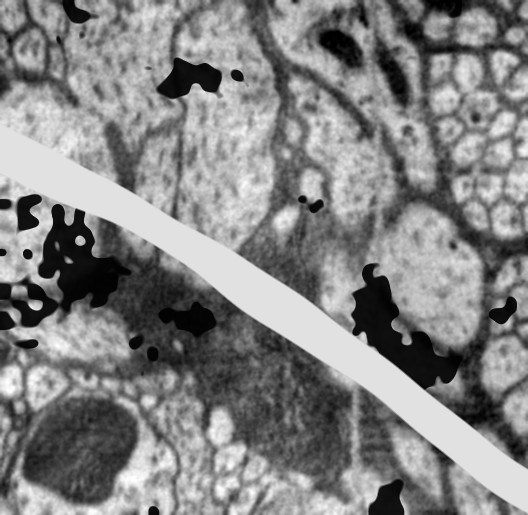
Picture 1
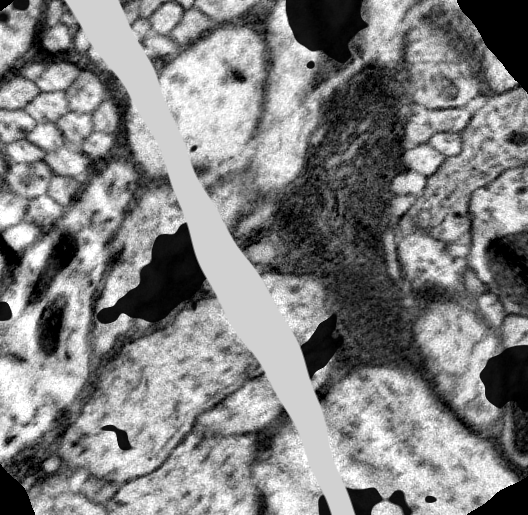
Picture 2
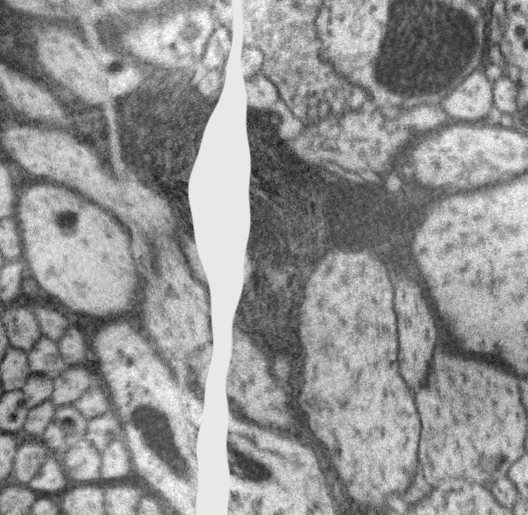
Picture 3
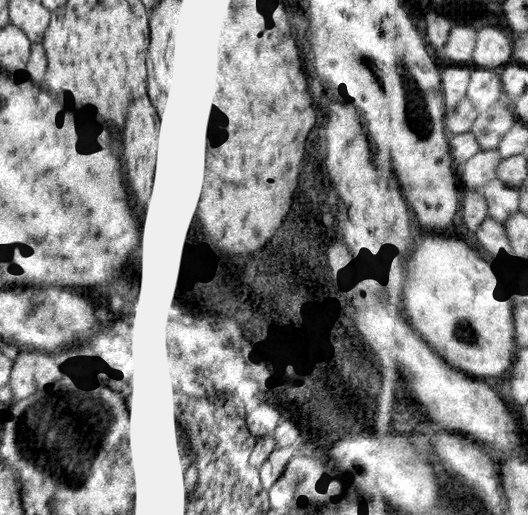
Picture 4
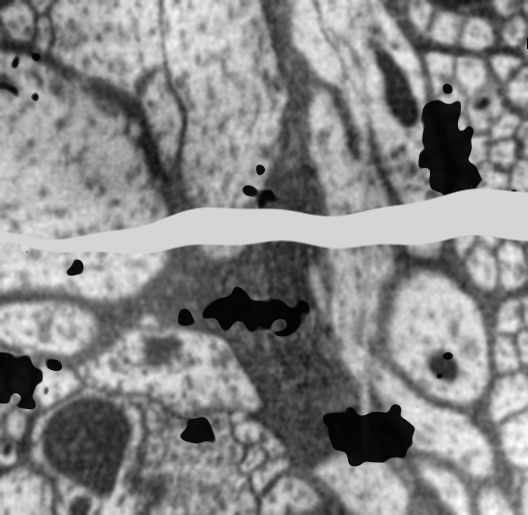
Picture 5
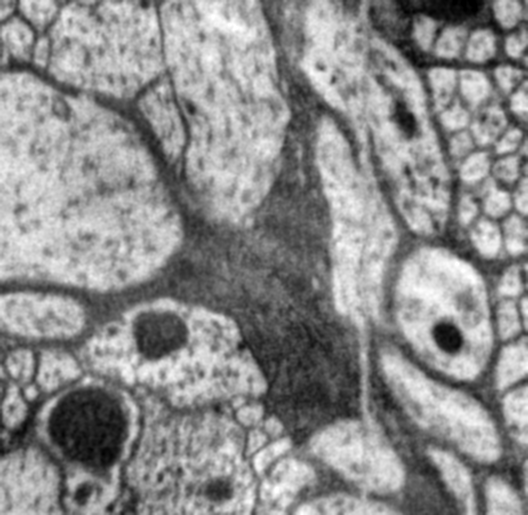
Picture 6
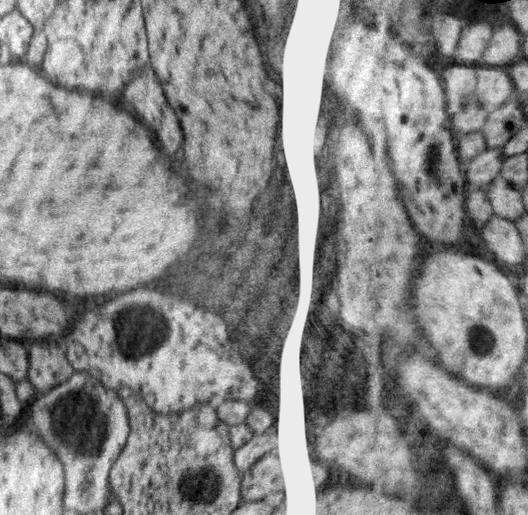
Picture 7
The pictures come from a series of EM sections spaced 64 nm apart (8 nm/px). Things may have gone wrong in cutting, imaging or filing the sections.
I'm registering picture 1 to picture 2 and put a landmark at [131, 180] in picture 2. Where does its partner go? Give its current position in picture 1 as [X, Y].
[418, 189]

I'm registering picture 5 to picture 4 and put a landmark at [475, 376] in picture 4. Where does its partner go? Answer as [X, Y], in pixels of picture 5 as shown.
[447, 402]

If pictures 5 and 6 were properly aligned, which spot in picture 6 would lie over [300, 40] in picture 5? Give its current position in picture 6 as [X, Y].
[300, 64]

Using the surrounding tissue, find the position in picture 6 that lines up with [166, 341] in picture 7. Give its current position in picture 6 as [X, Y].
[189, 342]

